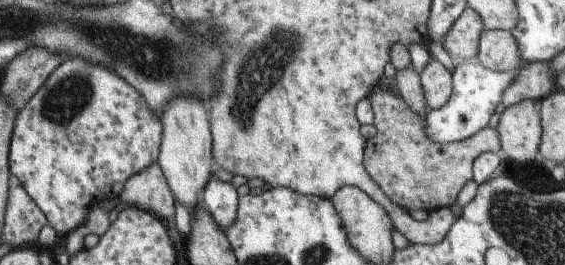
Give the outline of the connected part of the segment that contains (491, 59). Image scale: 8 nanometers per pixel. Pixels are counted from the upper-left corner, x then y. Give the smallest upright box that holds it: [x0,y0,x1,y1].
[474,30,519,72]

